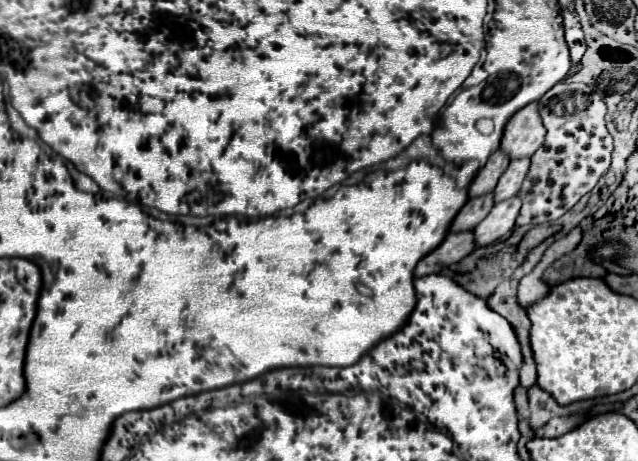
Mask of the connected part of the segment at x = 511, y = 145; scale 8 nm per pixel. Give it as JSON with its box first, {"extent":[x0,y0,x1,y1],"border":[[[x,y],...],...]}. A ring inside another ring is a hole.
{"extent":[500,102,546,158],"border":[[[532,102],[518,110],[506,124],[500,148],[510,158],[532,156],[544,142],[546,128],[538,114],[538,104]]]}

